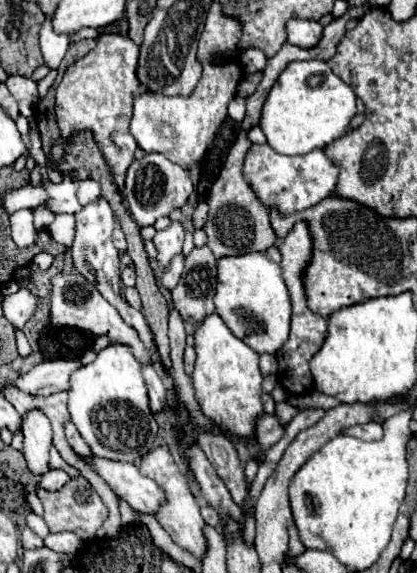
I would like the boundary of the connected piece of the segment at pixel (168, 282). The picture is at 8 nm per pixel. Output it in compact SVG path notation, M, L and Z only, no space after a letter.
M180 253L178 257L174 257L174 261L170 261L170 265L164 269L164 275L162 275L162 285L166 289L174 289L174 285L178 283L180 275L182 275L182 269L184 269L184 255Z

